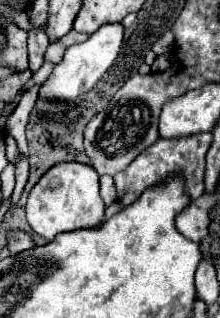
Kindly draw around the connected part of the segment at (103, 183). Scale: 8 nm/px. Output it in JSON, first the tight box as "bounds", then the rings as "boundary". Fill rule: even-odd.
{"bounds":[100,175,116,205],"boundary":[[[108,175],[100,177],[100,197],[104,199],[104,205],[112,205],[112,203],[116,201],[114,181],[112,181],[112,177],[108,177]]]}

